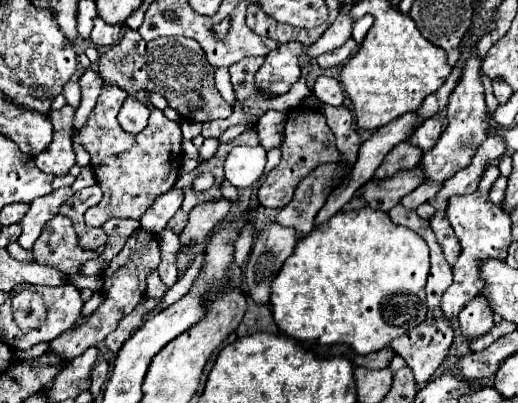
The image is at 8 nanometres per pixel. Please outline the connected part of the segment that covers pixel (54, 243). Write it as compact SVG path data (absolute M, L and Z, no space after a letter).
M56 215L44 225L42 235L32 247L34 261L42 265L54 265L66 275L74 275L80 265L90 259L96 259L96 251L84 251L78 245L78 235L72 227L72 221L64 215Z

